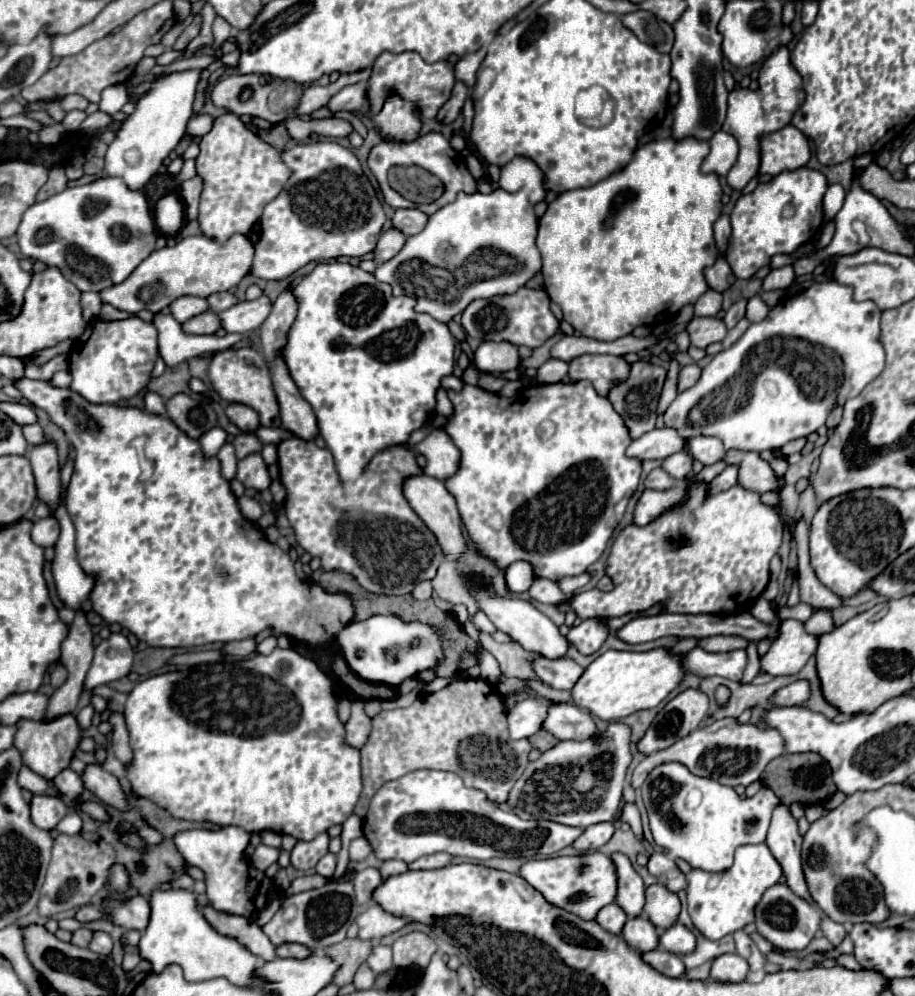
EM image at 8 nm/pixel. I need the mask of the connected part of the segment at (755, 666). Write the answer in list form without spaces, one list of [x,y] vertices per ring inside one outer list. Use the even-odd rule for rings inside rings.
[[[750,641],[748,647],[746,647],[746,651],[748,651],[748,667],[746,667],[744,677],[742,677],[740,683],[752,683],[752,679],[760,671],[760,657],[758,657],[758,651],[756,651],[756,641]]]

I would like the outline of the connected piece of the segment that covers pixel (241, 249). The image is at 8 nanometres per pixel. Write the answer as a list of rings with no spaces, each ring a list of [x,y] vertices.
[[[204,235],[184,237],[174,247],[152,251],[152,255],[144,259],[124,283],[100,291],[100,297],[104,303],[112,303],[126,313],[138,313],[142,309],[160,313],[174,299],[184,295],[210,297],[218,291],[234,289],[252,271],[254,253],[254,243],[246,235],[234,235],[224,245]]]

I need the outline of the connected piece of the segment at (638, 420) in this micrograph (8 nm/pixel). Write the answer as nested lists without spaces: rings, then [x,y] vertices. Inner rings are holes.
[[[634,361],[630,365],[630,373],[628,379],[624,383],[616,383],[612,387],[612,391],[608,393],[608,399],[612,401],[614,409],[624,417],[624,423],[630,429],[630,435],[636,439],[640,435],[644,435],[648,429],[652,429],[656,425],[656,409],[658,409],[658,397],[662,391],[666,379],[666,369],[660,365],[652,365],[646,361]]]

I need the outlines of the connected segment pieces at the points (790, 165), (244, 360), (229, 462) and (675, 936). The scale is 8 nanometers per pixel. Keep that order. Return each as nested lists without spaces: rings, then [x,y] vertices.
[[[788,125],[762,139],[762,163],[760,173],[780,175],[782,171],[796,171],[806,167],[812,151],[806,135],[794,125]]]
[[[254,347],[244,349],[226,349],[218,351],[210,361],[210,381],[218,395],[230,403],[242,403],[258,411],[262,427],[280,427],[280,405],[276,403],[276,393],[272,391],[272,377],[264,353]]]
[[[226,443],[226,445],[220,449],[218,459],[220,459],[220,463],[222,463],[222,477],[228,479],[228,481],[232,481],[232,479],[236,477],[236,463],[238,463],[238,459],[236,459],[236,455],[234,455],[234,447],[232,447],[230,443]]]
[[[678,921],[672,927],[668,927],[660,933],[658,949],[662,949],[662,951],[670,951],[670,953],[676,953],[676,955],[686,955],[694,947],[696,947],[696,937]]]

